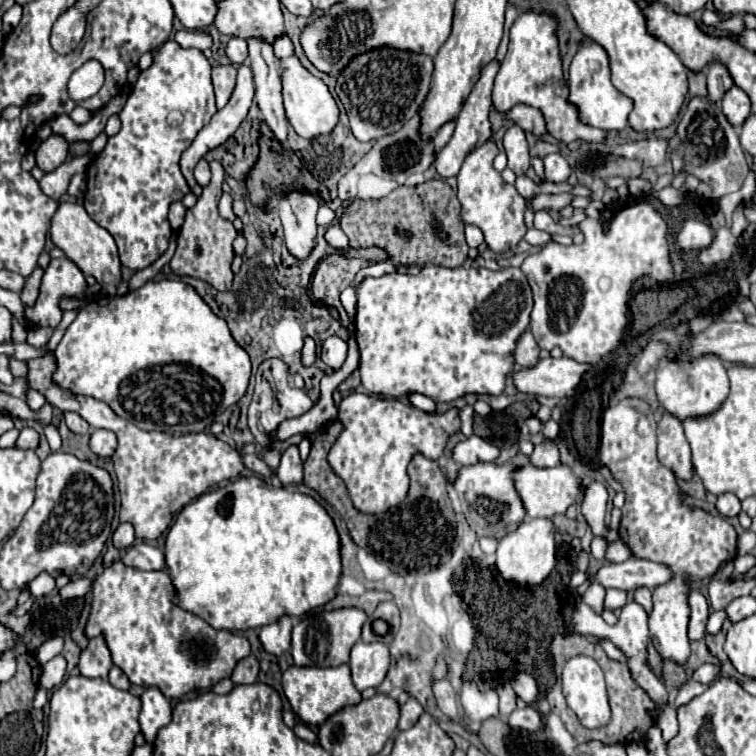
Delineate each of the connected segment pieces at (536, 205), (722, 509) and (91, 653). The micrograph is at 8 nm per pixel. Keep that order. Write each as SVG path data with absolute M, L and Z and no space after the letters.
M557 193L557 195L537 195L533 199L533 209L545 209L545 211L561 211L567 205L571 205L573 195L571 193Z
M723 493L719 495L715 507L723 517L737 517L741 511L741 501L733 493Z
M103 635L89 641L89 645L81 651L77 667L79 667L81 675L85 675L85 677L107 679L107 673L113 667L113 661L111 661L111 653L109 653L109 647L107 647Z

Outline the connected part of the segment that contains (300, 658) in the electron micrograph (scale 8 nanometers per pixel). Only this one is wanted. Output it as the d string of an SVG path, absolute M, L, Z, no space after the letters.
M335 609L335 611L313 611L297 621L293 627L291 655L297 667L337 667L347 663L351 647L361 639L361 627L367 615L361 609Z

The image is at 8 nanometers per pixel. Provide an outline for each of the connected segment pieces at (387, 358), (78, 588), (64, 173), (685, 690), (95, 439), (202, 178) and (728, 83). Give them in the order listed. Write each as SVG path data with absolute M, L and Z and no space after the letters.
M425 265L419 275L409 275L409 273L387 273L383 277L365 277L361 283L355 285L357 293L357 317L355 317L355 339L359 343L359 371L361 371L361 383L369 393L383 395L383 397L397 397L405 399L409 393L421 393L431 397L433 401L455 401L457 397L463 397L467 393L485 393L485 395L501 395L505 389L505 383L513 371L513 351L519 335L529 327L529 315L533 309L533 295L531 287L527 283L527 277L523 275L521 269L511 267L511 269L499 269L499 271L489 271L481 267L439 267L439 265Z
M81 577L81 579L73 579L69 585L61 587L59 589L59 595L61 597L81 597L89 591L89 579Z
M75 157L75 159L71 159L71 161L65 161L65 163L59 165L55 171L43 175L43 179L39 181L41 191L43 191L47 197L51 197L51 199L57 201L57 199L67 191L71 177L73 177L75 173L83 173L83 171L85 171L85 165L87 165L87 163L85 163L83 159L79 159L79 157Z
M695 681L683 683L683 687L679 689L679 695L677 695L677 699L675 699L675 707L691 701L695 695L701 695L705 689L707 689L707 685L703 685L703 683L695 683Z
M95 429L91 433L91 449L99 457L111 457L117 449L117 437L113 431L107 429Z
M201 159L201 161L197 163L197 167L195 167L195 179L197 179L197 183L199 183L201 187L207 187L207 183L209 183L209 179L211 179L211 171L209 171L209 163L207 163L205 159Z
M717 63L717 65L711 65L709 71L707 71L707 97L713 101L713 103L719 103L721 97L733 87L733 79L729 77L725 65Z

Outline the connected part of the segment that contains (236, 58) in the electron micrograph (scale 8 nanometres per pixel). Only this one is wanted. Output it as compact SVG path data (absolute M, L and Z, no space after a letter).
M231 37L231 41L229 41L227 47L225 47L225 53L227 53L227 57L229 57L229 61L231 61L233 65L245 63L245 61L247 61L247 55L249 55L249 51L247 51L247 41L245 41L245 39L239 39L239 37Z

